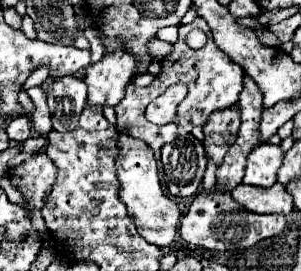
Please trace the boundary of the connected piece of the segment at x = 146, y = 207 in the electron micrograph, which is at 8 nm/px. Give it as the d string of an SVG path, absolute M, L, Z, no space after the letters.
M120 133L118 145L120 145L120 155L116 159L116 171L118 171L118 181L120 181L120 197L128 207L128 215L134 217L134 225L138 233L148 243L156 247L168 247L176 237L176 227L182 217L182 211L172 197L164 195L160 187L154 153L148 149L144 141L132 139L126 133Z

